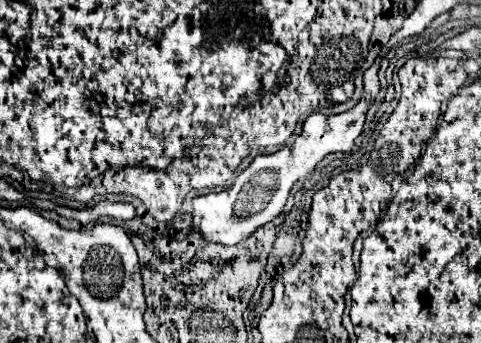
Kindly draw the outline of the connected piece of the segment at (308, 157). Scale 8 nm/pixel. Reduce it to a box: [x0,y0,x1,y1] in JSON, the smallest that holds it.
[192,71,380,245]

